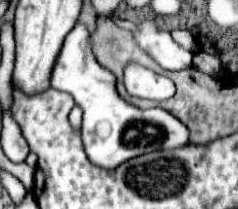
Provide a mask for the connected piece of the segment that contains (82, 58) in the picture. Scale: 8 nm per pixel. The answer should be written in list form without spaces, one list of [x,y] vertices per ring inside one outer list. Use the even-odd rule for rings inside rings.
[[[76,24],[70,34],[64,40],[62,52],[58,56],[58,62],[54,66],[52,72],[52,88],[60,90],[60,92],[68,92],[74,102],[84,110],[84,120],[82,120],[82,140],[84,140],[84,150],[86,156],[92,164],[100,166],[100,168],[116,168],[118,164],[148,154],[148,152],[156,152],[156,150],[168,150],[168,148],[178,148],[178,146],[186,146],[190,144],[190,130],[186,130],[186,126],[174,118],[170,112],[162,110],[162,108],[136,108],[130,102],[126,102],[118,90],[116,90],[116,78],[110,70],[106,70],[104,66],[98,64],[94,52],[92,52],[92,42],[90,42],[90,32],[84,24]]]

